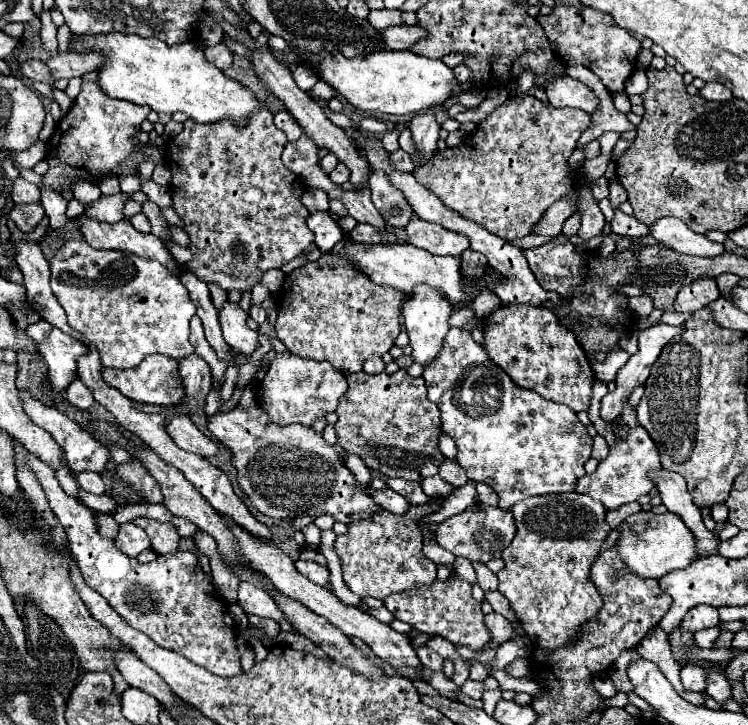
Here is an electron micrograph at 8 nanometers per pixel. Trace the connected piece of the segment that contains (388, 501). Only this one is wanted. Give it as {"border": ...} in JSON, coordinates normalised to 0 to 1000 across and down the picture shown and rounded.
{"border":[[[495,674],[495,683],[500,686],[500,691],[503,691],[511,702],[516,702],[516,705],[521,705],[521,708],[540,710],[540,708],[545,708],[545,702],[548,702],[548,694],[545,694],[537,683],[532,683],[529,677],[524,677],[524,674],[516,674],[516,677],[500,677],[500,674]]]}

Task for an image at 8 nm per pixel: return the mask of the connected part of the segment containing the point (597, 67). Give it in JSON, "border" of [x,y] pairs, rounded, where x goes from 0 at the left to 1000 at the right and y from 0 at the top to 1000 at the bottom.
{"border":[[[741,7],[738,21],[717,23],[719,32],[727,37],[730,51],[743,62],[743,73],[751,79],[757,90],[775,87],[786,92],[794,103],[802,106],[807,120],[816,128],[829,128],[834,126],[834,112],[845,103],[848,98],[848,84],[853,70],[856,70],[856,57],[840,43],[824,34],[816,21],[802,18],[791,10],[754,10],[754,7]]]}

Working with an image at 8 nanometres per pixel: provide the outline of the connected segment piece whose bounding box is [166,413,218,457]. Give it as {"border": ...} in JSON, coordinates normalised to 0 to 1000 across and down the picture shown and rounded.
{"border":[[[233,570],[230,575],[225,575],[222,592],[225,592],[225,600],[233,606],[233,611],[246,622],[254,622],[270,630],[281,630],[291,625],[289,611],[283,611],[270,594],[265,594],[251,572]]]}

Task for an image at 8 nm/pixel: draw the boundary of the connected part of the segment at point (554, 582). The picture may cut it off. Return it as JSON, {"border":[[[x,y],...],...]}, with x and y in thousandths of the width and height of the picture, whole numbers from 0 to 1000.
{"border":[[[749,680],[749,683],[706,686],[706,688],[701,688],[701,691],[690,694],[682,705],[687,708],[693,735],[690,735],[684,752],[682,752],[679,757],[674,757],[674,763],[671,763],[671,771],[674,771],[676,779],[674,779],[674,788],[666,790],[666,799],[668,799],[666,815],[682,829],[684,843],[693,846],[693,854],[695,854],[701,870],[706,873],[706,881],[709,881],[717,892],[722,892],[722,895],[727,895],[727,898],[741,898],[741,895],[749,895],[749,892],[754,892],[754,890],[765,890],[765,887],[773,881],[773,876],[778,873],[778,862],[783,862],[783,859],[802,843],[802,837],[805,837],[805,823],[802,823],[797,807],[794,807],[791,799],[789,799],[789,782],[791,782],[791,774],[797,774],[797,768],[802,766],[802,757],[805,757],[805,752],[807,752],[807,746],[810,746],[810,741],[813,741],[813,735],[816,735],[816,727],[813,727],[813,721],[810,721],[810,702],[807,702],[807,697],[802,697],[799,691],[794,691],[794,688],[786,686],[786,683],[778,683],[778,680]]]}

